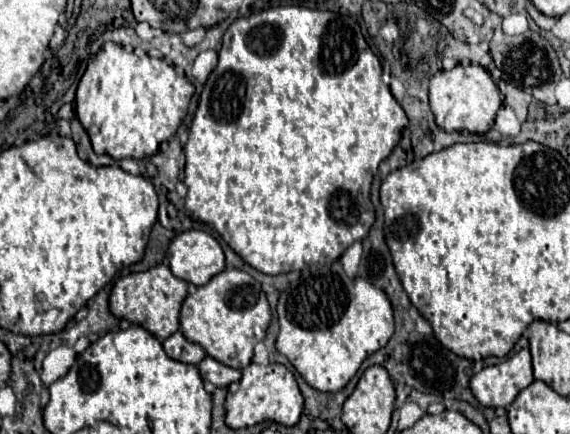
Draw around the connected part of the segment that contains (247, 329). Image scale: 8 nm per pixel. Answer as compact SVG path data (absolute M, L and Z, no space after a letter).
M226 269L214 275L196 293L186 297L180 311L180 327L186 339L198 343L210 357L234 369L250 365L254 345L264 339L270 319L270 305L260 283L240 269Z

